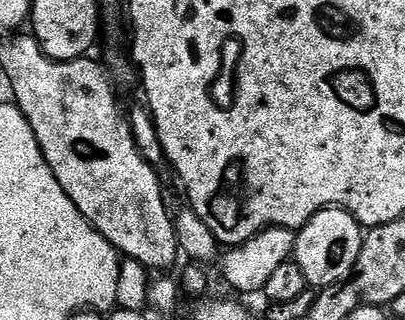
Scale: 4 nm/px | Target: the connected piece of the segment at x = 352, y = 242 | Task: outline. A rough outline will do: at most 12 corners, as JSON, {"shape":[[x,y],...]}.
{"shape":[[320,210],[296,234],[309,287],[342,280],[364,243],[347,210]]}

